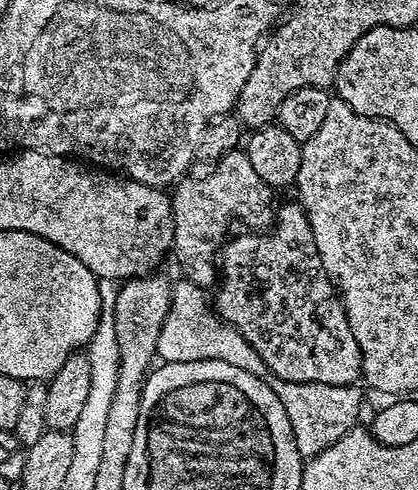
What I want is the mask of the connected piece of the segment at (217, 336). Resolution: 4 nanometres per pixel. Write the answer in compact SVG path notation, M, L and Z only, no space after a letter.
M180 279L171 289L169 310L165 314L165 322L161 326L161 334L157 338L156 357L162 363L173 362L201 362L202 360L220 360L229 362L229 366L237 366L258 380L267 380L269 373L265 362L245 338L232 328L224 324L210 308L209 300L205 297L204 289L190 284L188 280Z

